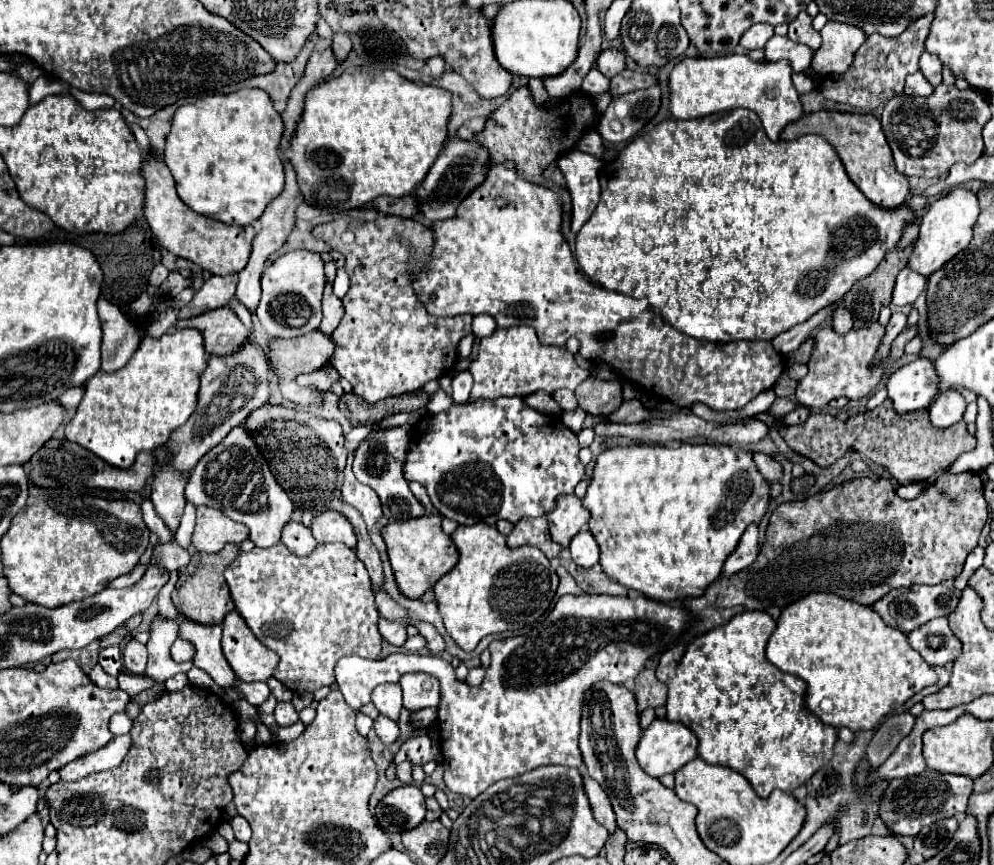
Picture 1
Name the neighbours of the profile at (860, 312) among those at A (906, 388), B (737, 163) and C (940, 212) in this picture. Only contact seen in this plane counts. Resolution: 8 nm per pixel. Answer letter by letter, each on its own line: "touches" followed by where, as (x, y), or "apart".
A: apart
B: touches (866, 276)
C: touches (909, 256)

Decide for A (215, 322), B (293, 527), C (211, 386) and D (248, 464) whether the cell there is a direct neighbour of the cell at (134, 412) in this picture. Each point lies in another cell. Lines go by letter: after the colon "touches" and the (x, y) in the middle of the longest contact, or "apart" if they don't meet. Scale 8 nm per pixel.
A: touches (200, 332)
B: apart
C: touches (196, 403)
D: apart

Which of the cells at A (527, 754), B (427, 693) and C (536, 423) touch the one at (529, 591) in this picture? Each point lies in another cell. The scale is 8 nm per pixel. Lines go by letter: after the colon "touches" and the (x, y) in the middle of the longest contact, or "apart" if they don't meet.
A: touches (540, 619)
B: apart
C: touches (476, 523)

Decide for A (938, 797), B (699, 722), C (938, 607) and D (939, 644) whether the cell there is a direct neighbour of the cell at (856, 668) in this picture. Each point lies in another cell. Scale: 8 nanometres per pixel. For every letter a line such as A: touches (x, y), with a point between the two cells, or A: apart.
A: apart
B: touches (798, 678)
C: touches (885, 622)
D: touches (918, 652)

